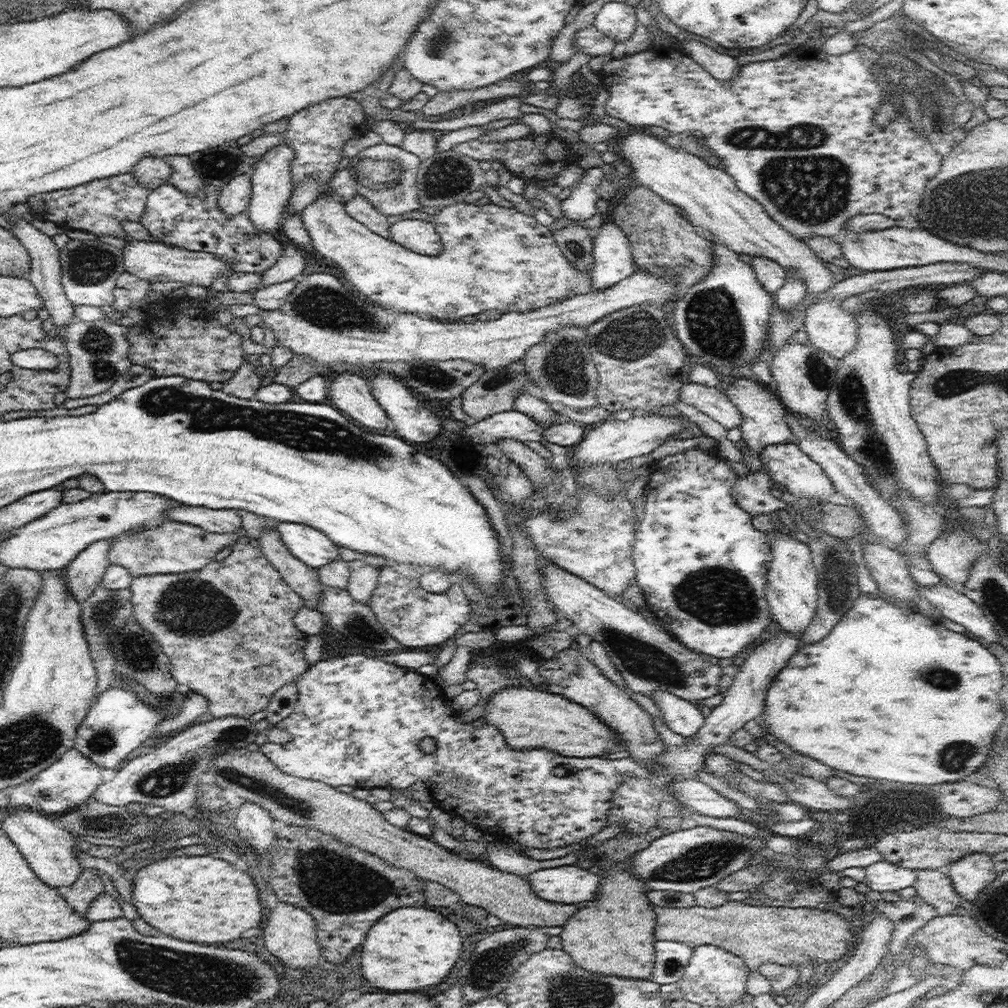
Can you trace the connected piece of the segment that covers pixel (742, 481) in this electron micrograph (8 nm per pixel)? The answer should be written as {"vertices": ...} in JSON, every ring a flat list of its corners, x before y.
{"vertices":[[766,471,749,472,747,477,739,477,734,483,730,496,733,497,736,505,742,510,751,514,751,517,758,514,772,515,780,509,788,506,781,498,774,498,771,494,770,476]]}

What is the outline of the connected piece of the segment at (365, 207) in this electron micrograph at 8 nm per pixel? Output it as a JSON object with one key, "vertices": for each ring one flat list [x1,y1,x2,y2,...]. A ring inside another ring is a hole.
{"vertices":[[355,195,345,204,346,212,362,224,365,224,372,232,390,239,389,228,391,223,388,217,382,214,373,204,370,204,363,196]]}

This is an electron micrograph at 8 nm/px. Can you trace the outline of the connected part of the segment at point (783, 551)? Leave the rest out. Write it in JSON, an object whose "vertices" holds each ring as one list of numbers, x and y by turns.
{"vertices":[[782,532,767,534,772,560,766,575,765,598,770,613,782,630,792,634,802,634,815,616,818,600,817,570,810,547]]}

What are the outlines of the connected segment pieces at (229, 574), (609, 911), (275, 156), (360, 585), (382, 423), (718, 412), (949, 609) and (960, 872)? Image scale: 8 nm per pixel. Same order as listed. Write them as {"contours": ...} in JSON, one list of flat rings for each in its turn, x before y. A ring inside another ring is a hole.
{"contours":[[[245,533,233,544,230,556,219,561,214,558,204,568,192,572,183,572,180,574,146,574,132,579,129,588,131,591,131,601,133,604,133,614,137,621,148,631,158,642,164,654,170,658,170,672,178,684,190,686,194,692,202,694,209,704,207,717,231,717,249,719,255,712,265,710,271,701,272,695,285,684,298,679,306,672,310,666,303,654,303,646,306,644,306,634,296,628,293,618,300,608,304,606,304,600,294,592,286,581,280,576,280,573,274,565,264,556,259,539,248,537]],[[627,862,615,865,624,866,620,870,610,870,608,876,602,878,602,884,598,886,598,896,596,900,588,902,586,906,582,906,572,918,569,918,562,927,562,948,568,952,569,956,574,958,574,962,586,970,598,972,604,976,618,976,618,978,630,978,630,980,651,980,655,966,655,937,654,930,656,928,656,913,648,898,644,879,636,878,628,868]],[[285,142,274,145,268,149,268,152,255,164,251,183,253,193,248,212,250,220,254,226,262,232,270,234,276,233,281,228,293,188,291,160,295,157,295,150]],[[356,559,349,563,350,578,347,582,349,594,357,602,369,605,370,598,376,590,379,569,368,564,364,559]],[[344,372,336,376,329,384,327,402,334,402,332,405,345,416,374,430,386,428,390,421,373,395,369,383,358,374]],[[692,381,684,383,679,390,679,398,695,406,726,428,739,428,742,422,741,411,727,397,724,389,696,384]],[[944,582,933,586,921,586,917,590,920,597,926,598,941,615,962,624,975,638,988,642,999,642,999,634,984,612,963,593,957,592]],[[975,852,962,855,947,867,954,890,973,901,997,877,991,854]]]}

